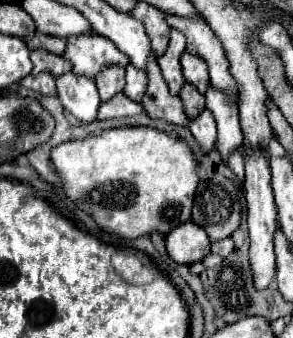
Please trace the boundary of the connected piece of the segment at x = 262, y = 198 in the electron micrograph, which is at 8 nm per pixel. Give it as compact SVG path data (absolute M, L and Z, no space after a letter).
M246 143L240 145L240 153L244 157L244 193L246 193L246 205L248 205L248 229L250 229L250 265L254 271L254 285L258 289L266 289L276 271L274 271L274 229L276 229L276 203L270 187L270 167L268 167L268 149L264 147L246 147Z

